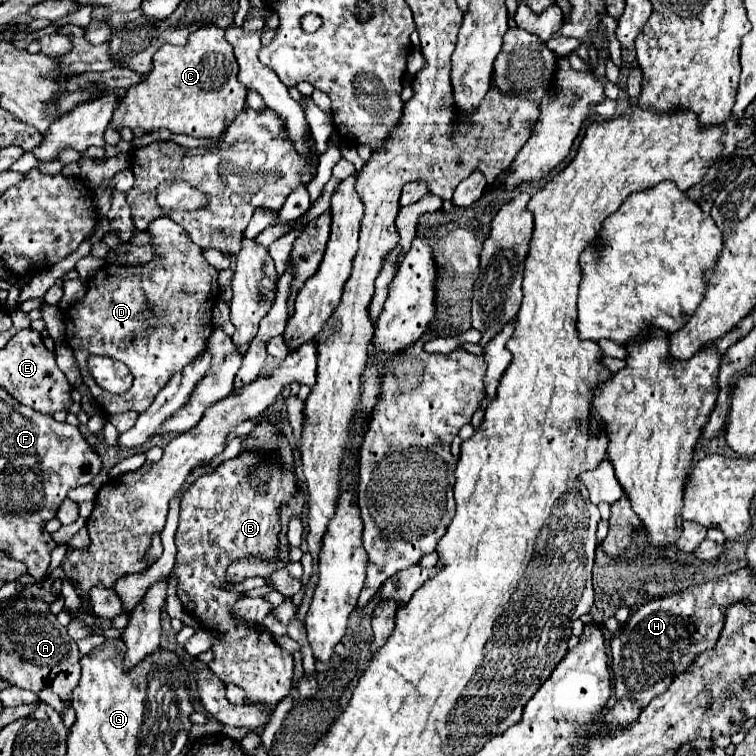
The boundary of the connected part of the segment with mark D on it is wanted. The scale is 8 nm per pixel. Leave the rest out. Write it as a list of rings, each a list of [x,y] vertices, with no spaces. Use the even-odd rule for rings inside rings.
[[[158,217],[148,231],[154,237],[152,247],[160,255],[160,261],[138,267],[116,267],[114,273],[110,267],[102,267],[88,281],[86,295],[64,315],[66,341],[74,351],[82,381],[108,415],[122,411],[142,413],[178,369],[184,369],[198,353],[204,353],[214,329],[212,307],[218,299],[218,271],[206,263],[202,249],[172,219]],[[90,355],[108,355],[126,363],[134,375],[132,387],[118,395],[98,387],[88,371]]]

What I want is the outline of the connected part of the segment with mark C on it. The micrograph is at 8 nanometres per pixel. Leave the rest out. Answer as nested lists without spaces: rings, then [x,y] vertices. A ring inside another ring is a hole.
[[[208,25],[188,37],[184,47],[164,45],[154,53],[152,73],[130,87],[120,99],[111,123],[104,134],[108,145],[116,145],[122,137],[116,127],[142,127],[152,131],[164,127],[172,133],[192,137],[218,137],[246,103],[246,87],[236,79],[238,63],[232,45],[224,39],[224,29]]]

